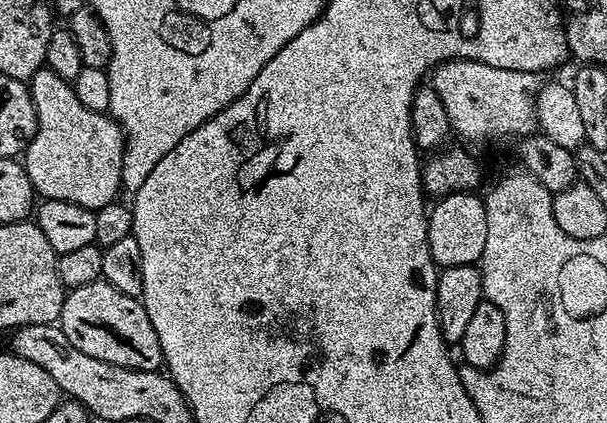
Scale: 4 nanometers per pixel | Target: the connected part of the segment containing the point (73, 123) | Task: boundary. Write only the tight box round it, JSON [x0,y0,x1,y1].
[24,69,126,211]

